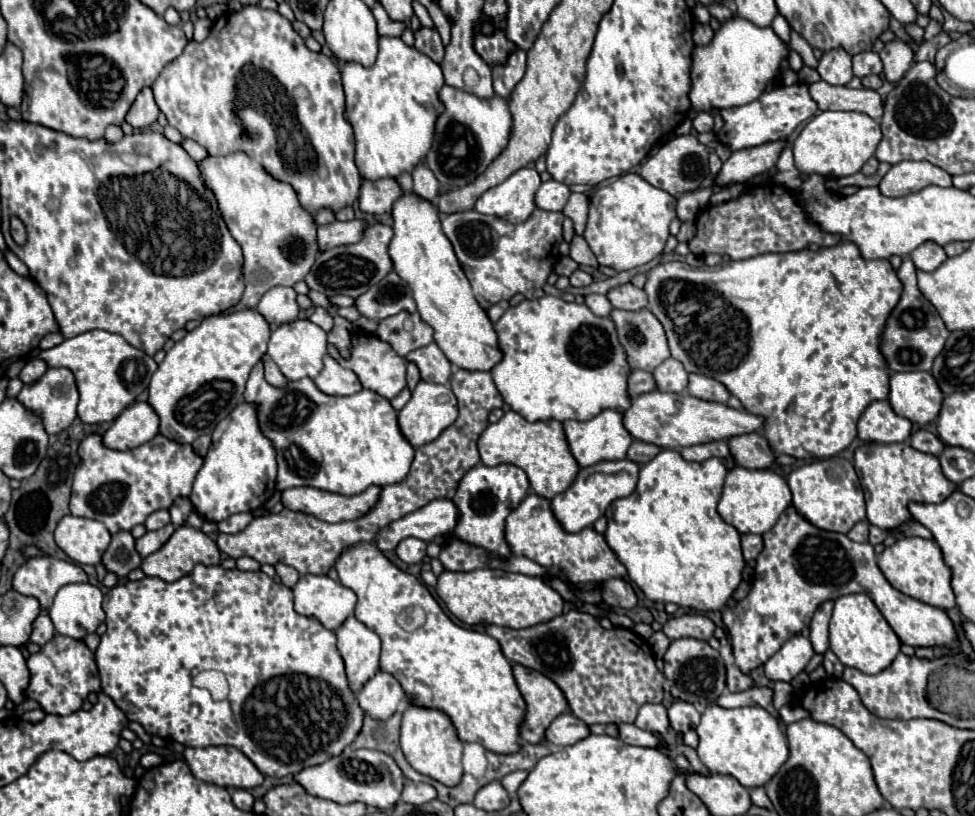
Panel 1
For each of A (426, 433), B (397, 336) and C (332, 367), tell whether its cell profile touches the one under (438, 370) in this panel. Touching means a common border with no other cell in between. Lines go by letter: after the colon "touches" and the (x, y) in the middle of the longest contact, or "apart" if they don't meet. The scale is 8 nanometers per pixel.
A: touches (434, 382)
B: touches (418, 348)
C: apart

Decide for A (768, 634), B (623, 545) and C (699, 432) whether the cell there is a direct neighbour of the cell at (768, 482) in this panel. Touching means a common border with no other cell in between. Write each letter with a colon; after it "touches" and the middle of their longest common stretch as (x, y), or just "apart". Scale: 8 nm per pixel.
A: touches (778, 518)
B: touches (718, 511)
C: apart

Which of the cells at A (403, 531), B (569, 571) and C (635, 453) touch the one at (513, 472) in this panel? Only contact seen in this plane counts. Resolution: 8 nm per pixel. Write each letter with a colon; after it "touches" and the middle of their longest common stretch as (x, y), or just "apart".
A: touches (458, 514)
B: touches (505, 522)
C: apart

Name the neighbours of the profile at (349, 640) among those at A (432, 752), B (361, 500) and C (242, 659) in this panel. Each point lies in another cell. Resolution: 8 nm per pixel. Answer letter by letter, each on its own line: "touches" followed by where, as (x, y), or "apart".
A: apart
B: apart
C: touches (344, 664)

